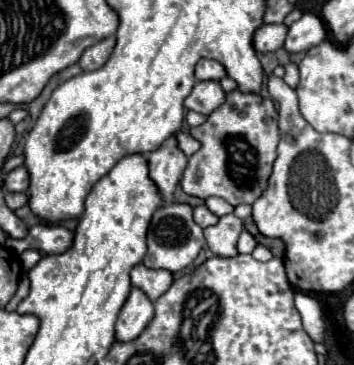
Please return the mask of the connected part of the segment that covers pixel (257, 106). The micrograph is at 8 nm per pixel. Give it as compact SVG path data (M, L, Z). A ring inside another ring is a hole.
M230 91L226 101L202 125L190 127L190 135L200 141L200 149L188 159L180 177L184 193L198 199L220 197L234 207L240 203L252 205L264 193L280 141L278 113L272 99Z

